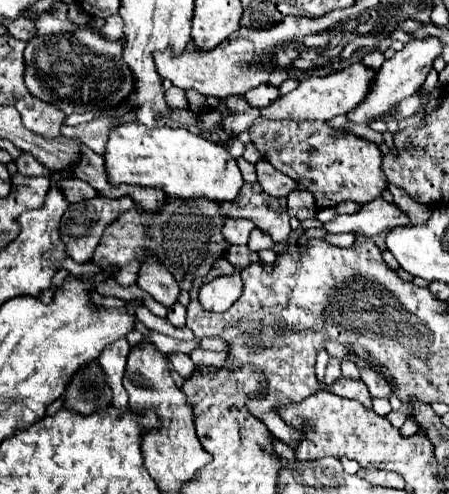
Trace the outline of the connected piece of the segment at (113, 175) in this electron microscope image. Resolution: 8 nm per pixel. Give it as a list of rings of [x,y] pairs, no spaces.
[[[125,123],[111,133],[107,143],[107,175],[115,185],[131,183],[161,189],[169,197],[207,197],[213,201],[235,201],[245,183],[237,161],[223,145],[211,143],[183,127],[149,129],[141,123]]]

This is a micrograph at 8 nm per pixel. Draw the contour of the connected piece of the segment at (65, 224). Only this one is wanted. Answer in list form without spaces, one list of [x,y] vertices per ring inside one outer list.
[[[103,195],[93,197],[91,201],[83,201],[83,203],[73,203],[69,205],[69,209],[63,213],[61,223],[59,223],[59,239],[65,245],[67,255],[77,261],[77,263],[87,263],[101,239],[101,233],[107,225],[111,225],[113,221],[117,221],[125,211],[129,211],[131,207],[135,207],[135,203],[131,201],[131,197],[119,197],[119,199],[109,199]]]

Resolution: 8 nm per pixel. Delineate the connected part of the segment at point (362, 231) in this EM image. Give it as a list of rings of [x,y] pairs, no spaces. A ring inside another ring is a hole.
[[[379,199],[361,205],[357,213],[335,215],[331,221],[325,223],[325,229],[327,233],[355,233],[363,237],[373,237],[407,223],[409,223],[407,215],[401,213],[401,209],[395,203]]]

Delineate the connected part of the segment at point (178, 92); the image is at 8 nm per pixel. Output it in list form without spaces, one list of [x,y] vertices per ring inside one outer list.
[[[169,87],[169,91],[165,91],[165,101],[167,101],[169,107],[183,109],[183,101],[187,101],[187,97],[185,97],[185,91],[183,89]]]

